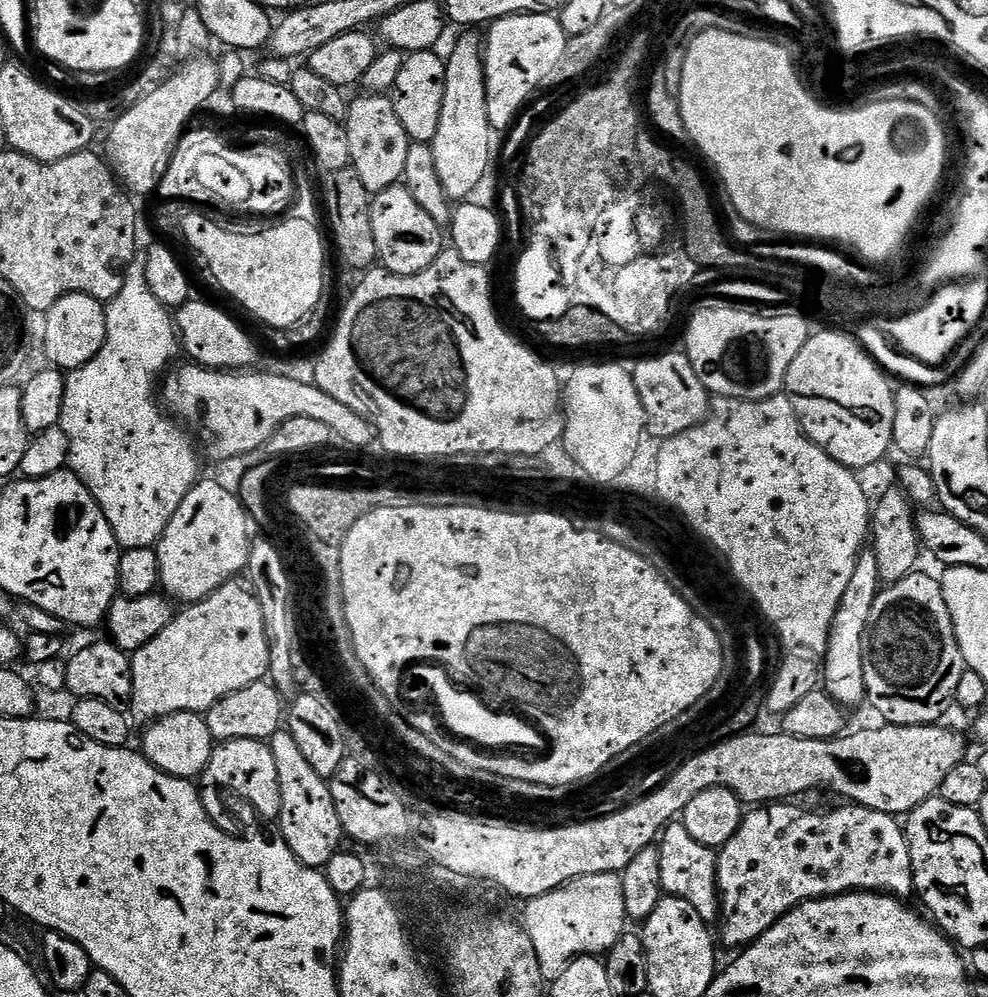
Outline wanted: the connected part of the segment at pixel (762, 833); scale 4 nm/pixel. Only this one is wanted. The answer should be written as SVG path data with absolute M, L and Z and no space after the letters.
M772 802L767 806L753 807L745 815L734 838L730 838L730 842L726 842L723 848L719 849L716 862L716 881L722 905L722 921L724 920L724 940L730 947L740 950L752 944L766 930L770 930L770 926L779 922L786 913L797 908L799 904L805 904L808 900L823 900L825 896L843 896L845 892L882 892L897 898L908 898L908 895L910 897L913 895L912 859L905 825L897 817L882 814L878 810L859 806L844 807L848 808L836 808L833 812L803 812L796 802Z

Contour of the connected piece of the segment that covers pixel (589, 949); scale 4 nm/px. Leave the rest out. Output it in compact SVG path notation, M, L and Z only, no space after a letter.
M618 872L577 876L568 884L529 900L523 905L522 923L530 934L530 942L534 942L534 950L538 950L538 966L542 966L545 981L556 980L562 974L562 970L566 970L566 966L570 966L570 962L576 957L606 954L612 949L614 942L618 942L620 935L626 931L628 920L620 878L621 873Z

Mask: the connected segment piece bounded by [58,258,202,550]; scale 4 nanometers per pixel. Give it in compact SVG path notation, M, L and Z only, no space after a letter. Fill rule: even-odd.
M137 258L126 270L122 290L107 301L106 342L102 342L102 350L98 350L86 366L71 369L64 381L66 394L62 398L62 418L58 427L64 431L66 438L70 438L68 468L90 490L102 514L106 514L106 522L110 522L114 538L124 550L155 546L166 526L170 526L170 518L178 514L182 498L190 494L202 476L200 456L191 438L175 419L165 415L158 403L158 381L169 371L173 363L171 360L181 352L173 313L154 298L146 282L146 262Z

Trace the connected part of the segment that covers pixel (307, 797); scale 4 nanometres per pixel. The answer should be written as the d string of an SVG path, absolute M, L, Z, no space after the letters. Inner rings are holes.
M287 730L275 732L270 741L270 747L274 754L274 762L278 766L278 786L282 794L282 806L278 817L279 835L307 868L323 869L324 865L330 862L330 858L334 858L334 854L341 851L340 840L345 839L342 826L338 822L338 810L334 810L334 798L328 789L329 781L319 776L314 771L314 766L310 766L310 762L306 762L306 757L303 756L302 749L298 747L298 742L294 742L294 734L290 734Z

